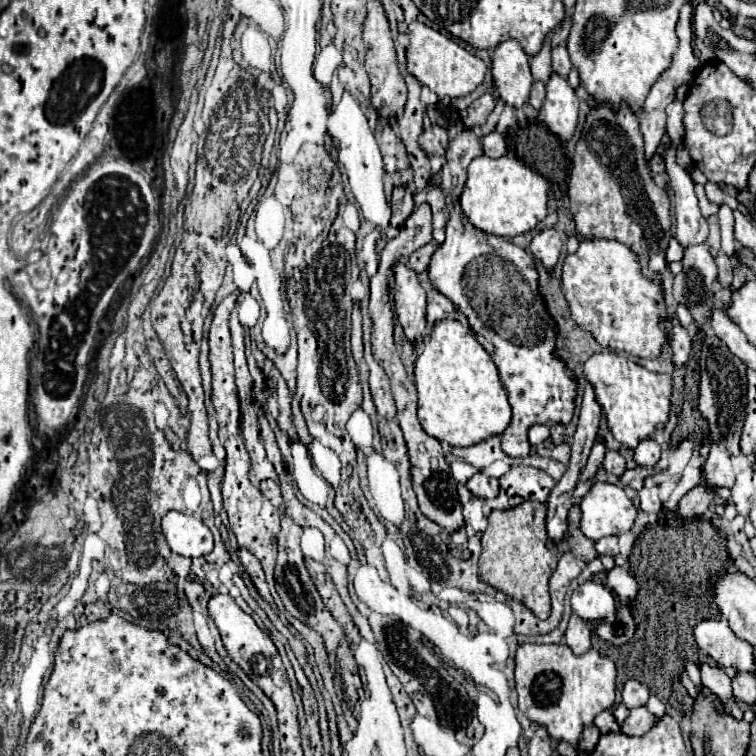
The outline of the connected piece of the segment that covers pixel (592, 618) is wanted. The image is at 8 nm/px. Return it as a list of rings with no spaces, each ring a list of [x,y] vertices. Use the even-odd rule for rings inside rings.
[[[584,582],[572,592],[572,610],[586,622],[616,622],[614,592],[596,582]]]

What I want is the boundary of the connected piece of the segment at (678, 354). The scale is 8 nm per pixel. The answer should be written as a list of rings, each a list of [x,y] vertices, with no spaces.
[[[672,316],[672,324],[674,324],[674,336],[672,336],[672,342],[670,342],[670,348],[672,348],[670,362],[674,366],[682,368],[688,362],[688,356],[690,356],[690,336],[688,336],[686,328],[682,328],[678,324],[676,316]]]

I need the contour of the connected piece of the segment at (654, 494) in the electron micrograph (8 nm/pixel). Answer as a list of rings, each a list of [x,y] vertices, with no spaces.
[[[646,486],[640,490],[640,508],[644,512],[660,512],[662,502],[658,498],[658,486]]]

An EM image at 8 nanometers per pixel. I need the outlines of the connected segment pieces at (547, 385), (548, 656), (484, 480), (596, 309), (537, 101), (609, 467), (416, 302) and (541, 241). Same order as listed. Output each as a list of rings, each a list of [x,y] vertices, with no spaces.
[[[462,130],[446,150],[440,182],[448,208],[446,240],[430,258],[428,278],[432,286],[450,298],[454,306],[468,318],[468,324],[478,340],[490,348],[490,356],[500,370],[500,378],[508,390],[514,412],[510,428],[506,428],[502,434],[502,450],[516,458],[530,454],[530,426],[552,426],[558,422],[566,426],[572,420],[578,384],[574,372],[562,362],[562,358],[556,356],[556,322],[548,314],[546,302],[538,290],[538,270],[534,258],[524,248],[516,246],[510,238],[492,236],[474,228],[460,208],[466,168],[472,158],[480,154],[480,140],[472,130]]]
[[[520,644],[516,652],[516,692],[518,704],[524,716],[546,728],[552,740],[568,742],[580,750],[582,730],[590,726],[596,714],[608,710],[616,702],[616,668],[614,662],[606,656],[600,656],[596,650],[588,650],[582,656],[574,656],[566,644]]]
[[[476,472],[468,482],[466,482],[466,488],[474,494],[474,496],[480,496],[480,498],[496,498],[498,496],[498,480],[496,478],[490,478],[482,472]]]
[[[582,240],[578,250],[564,258],[560,286],[568,300],[572,320],[582,330],[588,330],[600,346],[638,358],[656,358],[662,344],[668,342],[668,336],[658,326],[664,314],[662,290],[642,276],[638,256],[618,240]]]
[[[534,82],[528,102],[530,102],[534,108],[540,108],[540,106],[544,104],[544,96],[546,96],[546,84],[544,84],[544,82]]]
[[[608,450],[602,466],[604,466],[604,470],[606,470],[608,474],[614,474],[614,476],[620,478],[620,476],[626,472],[626,458],[624,458],[620,452]]]
[[[396,264],[394,272],[396,318],[402,324],[406,338],[410,342],[418,342],[426,330],[426,292],[418,282],[416,272],[408,266]]]
[[[554,228],[538,232],[530,244],[534,258],[538,258],[546,268],[552,268],[558,262],[560,248],[562,248],[562,240]]]

